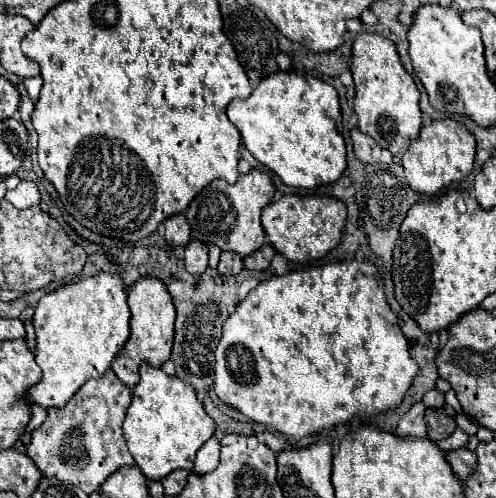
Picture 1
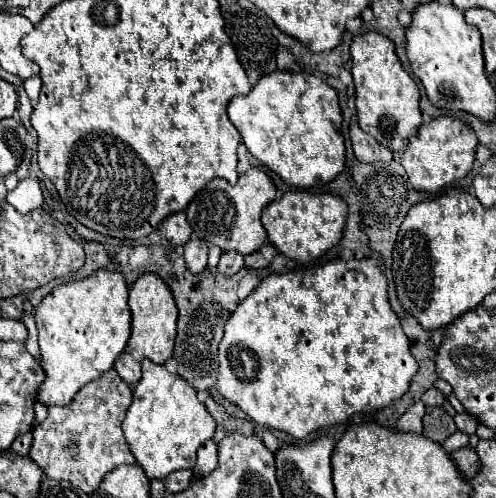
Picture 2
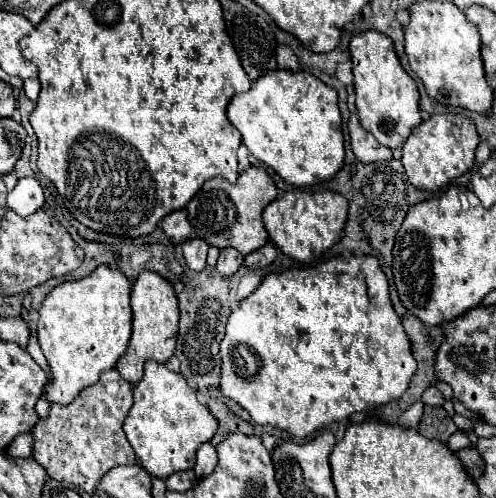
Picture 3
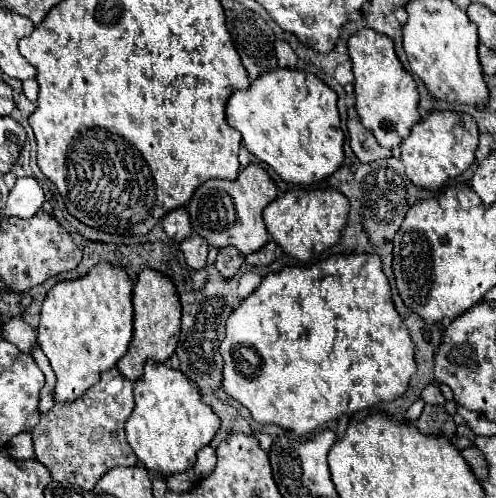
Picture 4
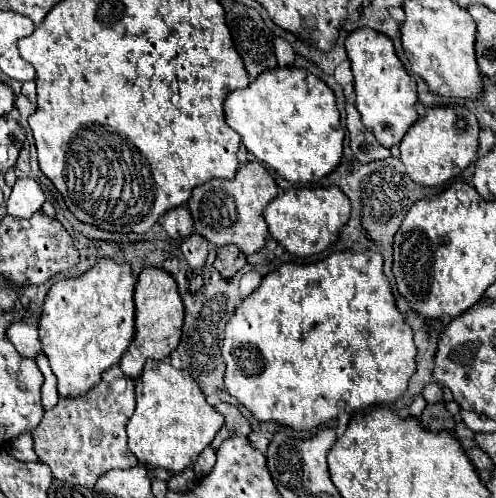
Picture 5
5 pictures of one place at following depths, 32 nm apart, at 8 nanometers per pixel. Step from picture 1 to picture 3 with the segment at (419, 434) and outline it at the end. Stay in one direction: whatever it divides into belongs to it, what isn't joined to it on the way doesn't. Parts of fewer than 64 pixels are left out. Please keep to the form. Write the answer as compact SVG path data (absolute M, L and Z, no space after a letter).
M414 402L414 404L400 416L400 424L402 424L402 426L410 426L410 428L418 428L418 422L420 422L420 416L422 416L422 408L424 408L422 402Z

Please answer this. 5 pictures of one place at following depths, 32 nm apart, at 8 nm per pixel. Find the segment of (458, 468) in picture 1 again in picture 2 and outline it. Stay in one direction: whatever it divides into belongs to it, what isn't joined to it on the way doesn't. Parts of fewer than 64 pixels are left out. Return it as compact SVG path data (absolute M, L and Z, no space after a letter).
M460 448L456 452L452 452L456 464L460 464L460 470L466 478L474 478L478 472L480 472L480 458L476 454L476 450L472 448Z

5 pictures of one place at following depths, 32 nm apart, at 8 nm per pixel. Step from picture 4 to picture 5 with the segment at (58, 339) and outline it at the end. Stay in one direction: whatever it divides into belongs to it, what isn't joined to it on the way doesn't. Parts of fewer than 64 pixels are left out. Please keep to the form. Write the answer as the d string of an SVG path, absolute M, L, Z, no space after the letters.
M100 258L88 272L56 282L40 320L42 350L58 378L60 396L80 396L100 382L104 370L118 364L136 336L136 276L128 264Z

